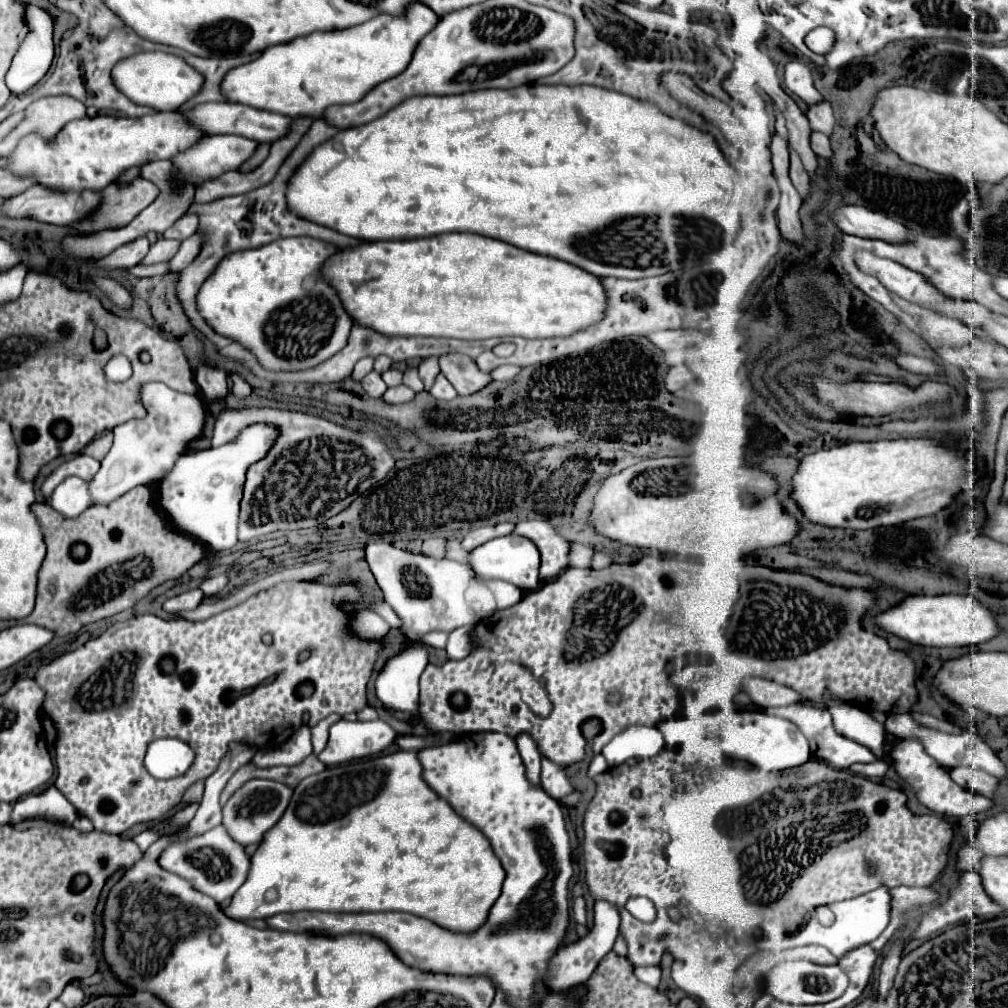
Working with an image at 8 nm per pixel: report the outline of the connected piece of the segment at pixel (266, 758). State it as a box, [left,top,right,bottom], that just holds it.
[251,725,311,767]

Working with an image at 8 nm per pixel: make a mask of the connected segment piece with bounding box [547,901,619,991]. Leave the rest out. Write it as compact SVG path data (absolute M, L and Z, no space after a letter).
M597 901L595 903L595 921L593 921L593 927L589 929L589 935L581 937L575 943L561 945L557 955L551 959L547 987L553 991L567 991L567 989L573 989L573 987L585 983L591 977L591 973L595 971L601 957L611 951L611 947L617 939L617 929L619 929L619 911L611 903Z

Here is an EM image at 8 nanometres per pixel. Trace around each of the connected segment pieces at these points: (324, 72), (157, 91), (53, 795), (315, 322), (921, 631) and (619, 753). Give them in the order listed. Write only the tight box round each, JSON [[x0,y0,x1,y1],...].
[[223,1,437,119],[111,51,203,111],[11,785,79,825],[197,237,353,371],[875,595,999,647],[601,725,663,767]]

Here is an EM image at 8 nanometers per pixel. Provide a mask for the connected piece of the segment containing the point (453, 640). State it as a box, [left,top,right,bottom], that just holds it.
[447,625,473,659]

